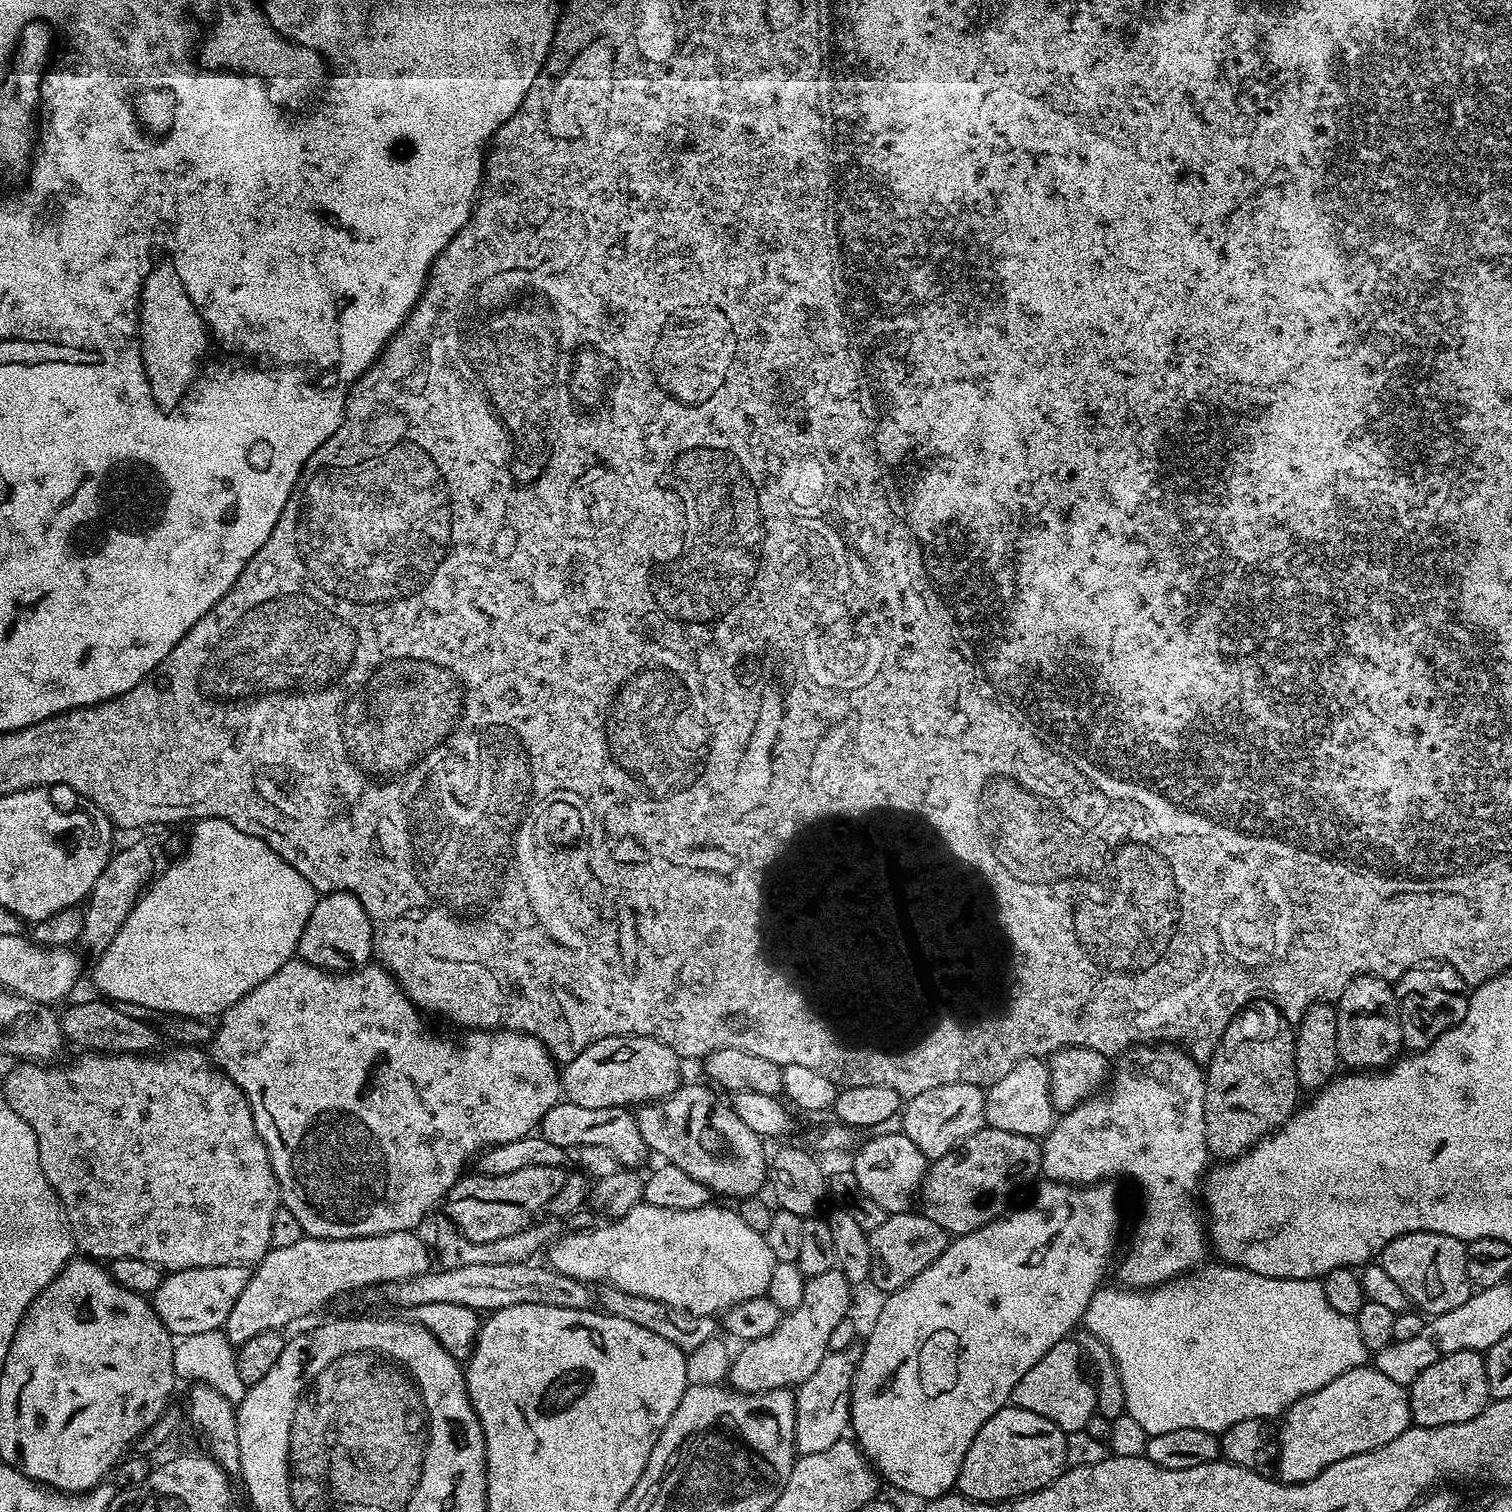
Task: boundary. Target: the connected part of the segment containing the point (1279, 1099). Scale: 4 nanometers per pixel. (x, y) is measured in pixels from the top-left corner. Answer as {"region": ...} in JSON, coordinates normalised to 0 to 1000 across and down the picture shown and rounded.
{"region":[[[837,661],[831,661],[825,667],[821,667],[819,671],[813,676],[813,679],[811,679],[802,700],[798,702],[796,713],[798,755],[800,763],[805,768],[817,767],[818,765],[829,759],[835,751],[839,751],[854,739],[858,732],[857,727],[861,724],[856,702],[856,694],[857,684],[855,677],[844,667],[843,664]]]}

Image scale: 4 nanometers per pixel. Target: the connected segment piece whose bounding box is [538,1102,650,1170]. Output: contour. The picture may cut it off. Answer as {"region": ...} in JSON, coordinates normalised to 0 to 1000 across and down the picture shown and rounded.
{"region":[[[375,729],[368,730],[362,734],[360,739],[357,741],[356,747],[356,751],[366,757],[370,758],[375,761],[383,761],[385,758],[401,758],[401,761],[403,761],[403,763],[406,763],[411,773],[423,773],[423,770],[428,769],[430,765],[430,761],[427,755],[425,753],[425,749],[422,747],[422,742],[420,737],[415,733],[396,733],[396,734],[390,734],[390,731],[380,731]]]}

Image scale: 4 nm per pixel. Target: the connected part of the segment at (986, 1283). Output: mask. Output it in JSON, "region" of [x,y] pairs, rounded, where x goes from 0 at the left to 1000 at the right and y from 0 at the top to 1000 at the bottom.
{"region":[[[728,782],[719,784],[688,782],[688,786],[683,794],[683,799],[670,798],[652,811],[638,817],[632,818],[627,826],[620,833],[615,835],[610,843],[602,845],[599,851],[584,858],[585,863],[574,881],[574,887],[569,892],[569,900],[566,902],[563,912],[562,947],[587,981],[588,979],[591,983],[606,989],[608,993],[628,989],[632,983],[634,972],[636,972],[636,967],[639,964],[639,959],[642,959],[642,954],[644,954],[644,948],[647,948],[647,946],[649,946],[649,943],[652,943],[652,940],[655,940],[655,938],[657,938],[657,935],[660,935],[660,933],[669,927],[671,917],[673,917],[673,911],[676,911],[676,909],[679,909],[679,906],[681,906],[681,903],[684,903],[684,901],[687,901],[687,898],[689,898],[694,890],[710,883],[709,878],[716,874],[718,864],[721,864],[721,858],[724,858],[725,854],[731,849],[730,843],[733,841],[733,835],[738,825],[738,817],[741,815],[741,796],[738,794],[738,786],[735,783],[737,782]]]}

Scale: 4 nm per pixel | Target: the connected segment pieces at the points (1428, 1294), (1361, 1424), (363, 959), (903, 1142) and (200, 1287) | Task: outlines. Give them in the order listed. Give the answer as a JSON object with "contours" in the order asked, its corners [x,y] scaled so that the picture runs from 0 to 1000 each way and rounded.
{"contours":[[[[931,815],[913,827],[911,836],[925,848],[940,868],[950,870],[962,866],[974,858],[975,850],[970,840],[969,821],[948,815]]],[[[909,903],[894,905],[874,917],[874,919],[860,923],[849,935],[845,942],[847,961],[843,971],[847,973],[845,976],[849,981],[860,981],[874,975],[877,970],[888,967],[888,964],[922,954],[933,942],[934,933],[929,916],[919,914]]],[[[218,590],[209,596],[208,602],[201,613],[196,626],[196,632],[205,639],[215,640],[216,643],[233,643],[247,634],[246,608],[239,597],[231,590]]],[[[595,747],[579,751],[567,759],[562,770],[565,779],[567,779],[567,784],[570,784],[570,787],[573,787],[581,798],[583,798],[585,803],[601,801],[606,796],[611,777],[614,776],[615,769],[610,761],[607,761],[607,758],[604,758],[604,755],[602,755],[602,753],[599,753]]],[[[161,836],[111,841],[106,846],[104,853],[99,858],[101,866],[104,869],[110,880],[116,885],[147,879],[157,857],[160,856],[160,853],[163,853],[165,843],[165,839]]]]}

